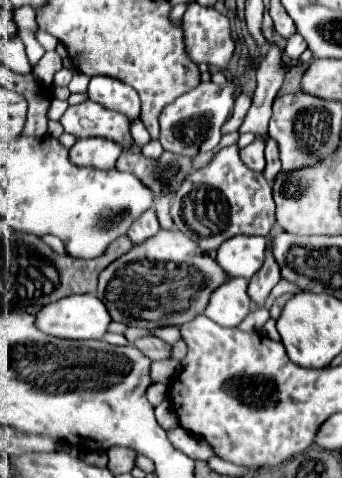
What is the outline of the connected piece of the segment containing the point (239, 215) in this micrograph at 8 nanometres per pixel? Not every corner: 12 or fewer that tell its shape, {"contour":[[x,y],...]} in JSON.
{"contour":[[221,148],[173,196],[175,228],[205,254],[271,236],[271,184]]}

